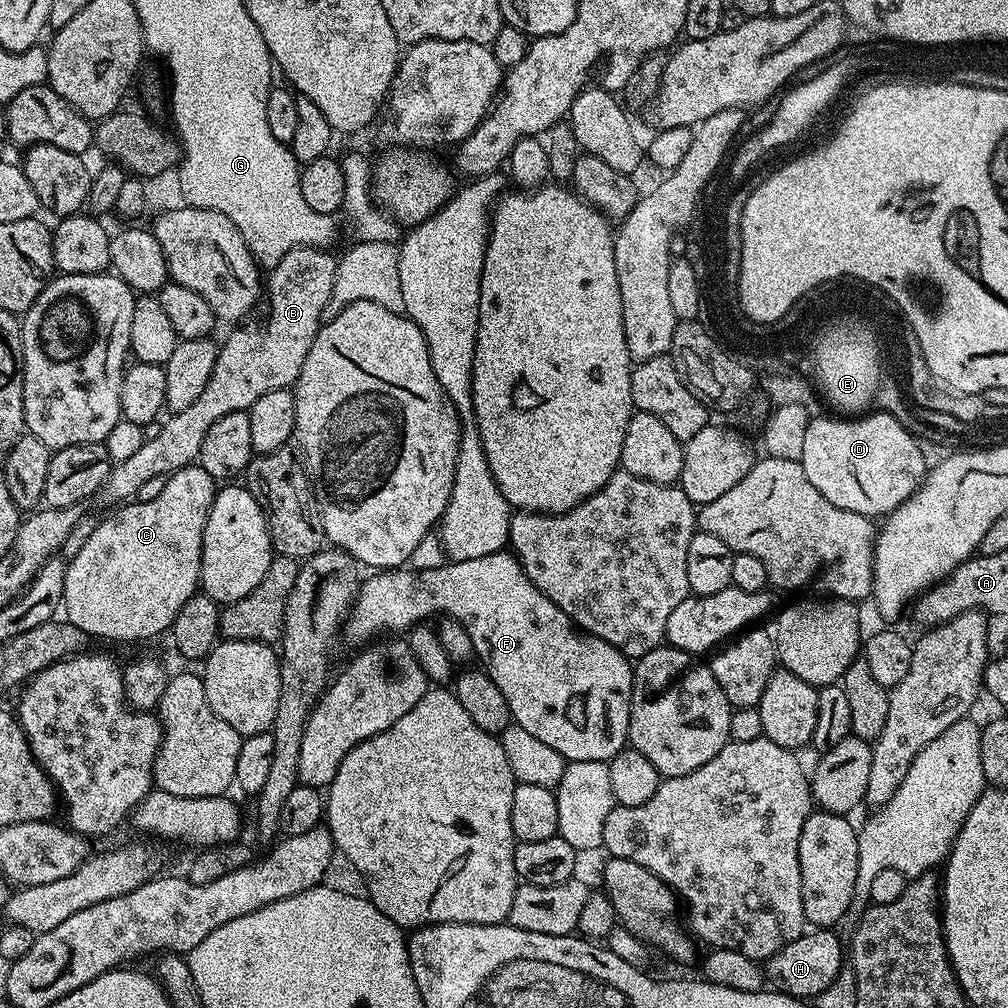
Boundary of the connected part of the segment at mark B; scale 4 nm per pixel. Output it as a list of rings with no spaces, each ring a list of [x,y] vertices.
[[[295,248],[290,250],[290,254],[286,254],[277,262],[266,276],[266,304],[268,300],[268,317],[264,320],[264,328],[240,328],[244,326],[236,326],[232,333],[225,338],[224,344],[219,345],[216,361],[214,362],[214,370],[210,370],[210,382],[206,382],[206,386],[202,389],[202,394],[198,394],[198,399],[194,401],[191,406],[186,406],[186,410],[169,415],[168,421],[157,430],[156,433],[149,435],[145,439],[144,445],[136,451],[134,455],[125,460],[117,460],[113,463],[112,469],[108,471],[106,482],[102,482],[98,493],[98,500],[104,504],[112,504],[111,506],[120,506],[125,502],[131,501],[135,497],[138,486],[142,486],[149,478],[158,478],[163,476],[165,478],[172,475],[172,473],[182,470],[183,468],[195,465],[200,458],[200,447],[202,446],[202,438],[206,438],[206,434],[210,430],[210,426],[214,426],[214,422],[218,422],[218,418],[222,418],[231,412],[243,412],[252,407],[254,402],[258,402],[258,398],[262,398],[262,394],[270,394],[270,390],[278,390],[279,388],[291,389],[295,385],[298,374],[302,370],[302,362],[306,362],[306,354],[310,354],[310,346],[314,346],[314,338],[318,334],[321,323],[324,320],[324,311],[326,310],[326,302],[330,302],[330,290],[334,290],[334,274],[336,273],[337,257],[331,256],[331,251],[322,248]]]

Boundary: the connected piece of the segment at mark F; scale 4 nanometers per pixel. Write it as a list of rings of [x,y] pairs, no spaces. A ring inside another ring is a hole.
[[[511,551],[495,552],[469,560],[453,560],[445,562],[441,568],[434,570],[422,570],[421,572],[415,570],[380,570],[369,576],[372,577],[369,580],[367,577],[361,583],[360,590],[356,594],[356,602],[352,605],[352,612],[344,621],[342,636],[345,641],[348,639],[350,643],[356,644],[355,646],[364,646],[385,634],[404,634],[415,628],[417,624],[427,621],[429,619],[427,616],[437,615],[436,617],[441,616],[449,620],[457,620],[462,622],[462,626],[466,626],[466,630],[470,633],[479,663],[486,669],[488,677],[494,682],[494,686],[498,686],[498,690],[502,690],[502,698],[506,698],[506,702],[510,706],[512,723],[522,726],[522,730],[526,730],[534,738],[539,738],[544,745],[558,750],[558,754],[562,754],[565,761],[568,762],[573,760],[578,762],[603,760],[607,762],[613,760],[628,744],[628,723],[630,722],[630,706],[632,705],[632,674],[634,671],[629,657],[623,656],[617,648],[610,646],[602,638],[590,636],[587,632],[577,628],[561,608],[554,606],[554,602],[550,602],[550,598],[546,598],[542,594],[542,590],[538,590],[538,586],[534,586],[534,582],[530,582],[526,570],[520,565],[520,560]]]

